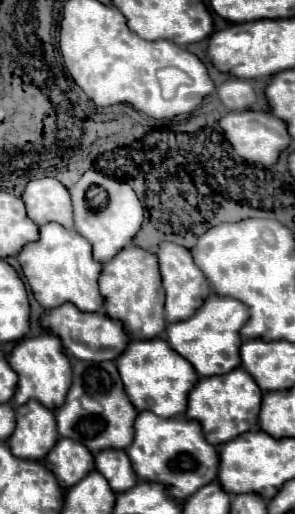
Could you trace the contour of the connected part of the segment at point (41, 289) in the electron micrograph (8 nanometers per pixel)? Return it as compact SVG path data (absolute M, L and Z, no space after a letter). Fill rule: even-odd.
M46 223L40 227L40 239L24 245L18 253L18 263L22 273L44 309L60 307L64 303L76 305L80 311L100 311L102 295L98 291L100 265L92 259L92 245L74 229L62 229L62 225Z

